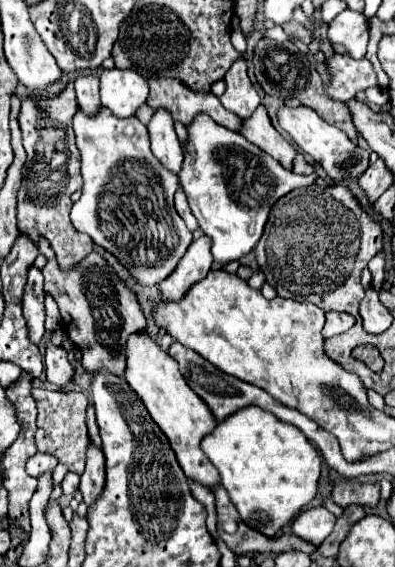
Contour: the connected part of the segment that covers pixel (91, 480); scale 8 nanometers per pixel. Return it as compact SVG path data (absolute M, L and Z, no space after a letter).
M89 441L87 467L85 467L85 473L81 475L81 483L79 483L79 491L81 491L83 501L87 505L91 505L105 487L105 467L103 467L103 463L105 463L105 457L103 457L101 447L97 447Z

